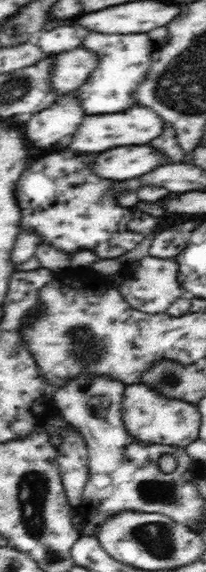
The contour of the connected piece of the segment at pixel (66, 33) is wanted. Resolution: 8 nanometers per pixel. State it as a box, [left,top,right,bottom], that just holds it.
[35,27,87,57]

